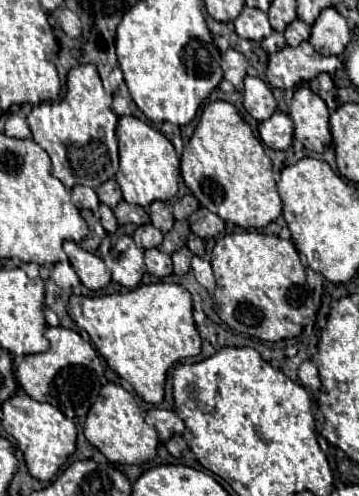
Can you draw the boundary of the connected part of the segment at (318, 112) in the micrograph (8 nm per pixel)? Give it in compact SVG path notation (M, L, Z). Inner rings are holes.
M300 86L294 92L294 100L290 104L290 118L294 120L294 138L300 140L304 148L314 152L324 152L330 148L332 136L329 117L326 102L308 86Z

